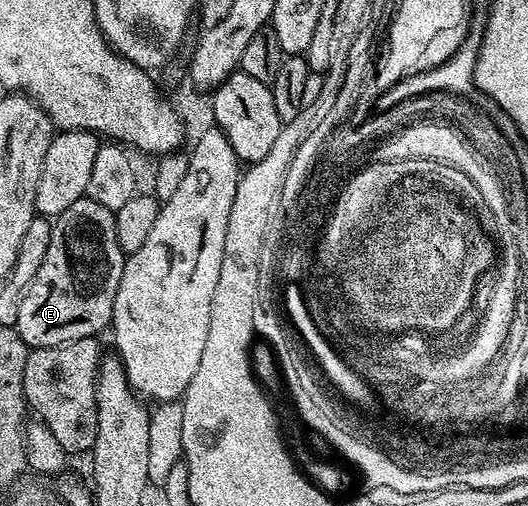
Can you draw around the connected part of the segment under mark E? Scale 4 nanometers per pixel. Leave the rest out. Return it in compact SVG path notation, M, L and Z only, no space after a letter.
M87 198L74 202L70 210L55 217L50 234L50 250L34 274L34 282L24 291L18 306L16 332L29 349L62 346L87 336L99 337L100 331L112 323L114 294L118 294L118 282L122 282L122 270L126 253L118 246L118 234L114 230L115 211Z

